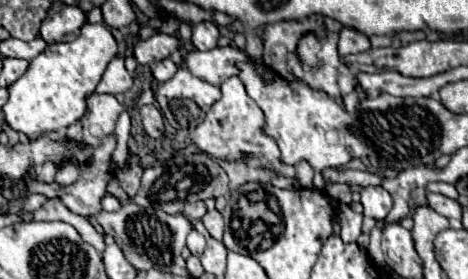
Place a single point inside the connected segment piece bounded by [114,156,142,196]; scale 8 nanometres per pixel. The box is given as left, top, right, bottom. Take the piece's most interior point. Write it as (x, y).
(129, 179)

